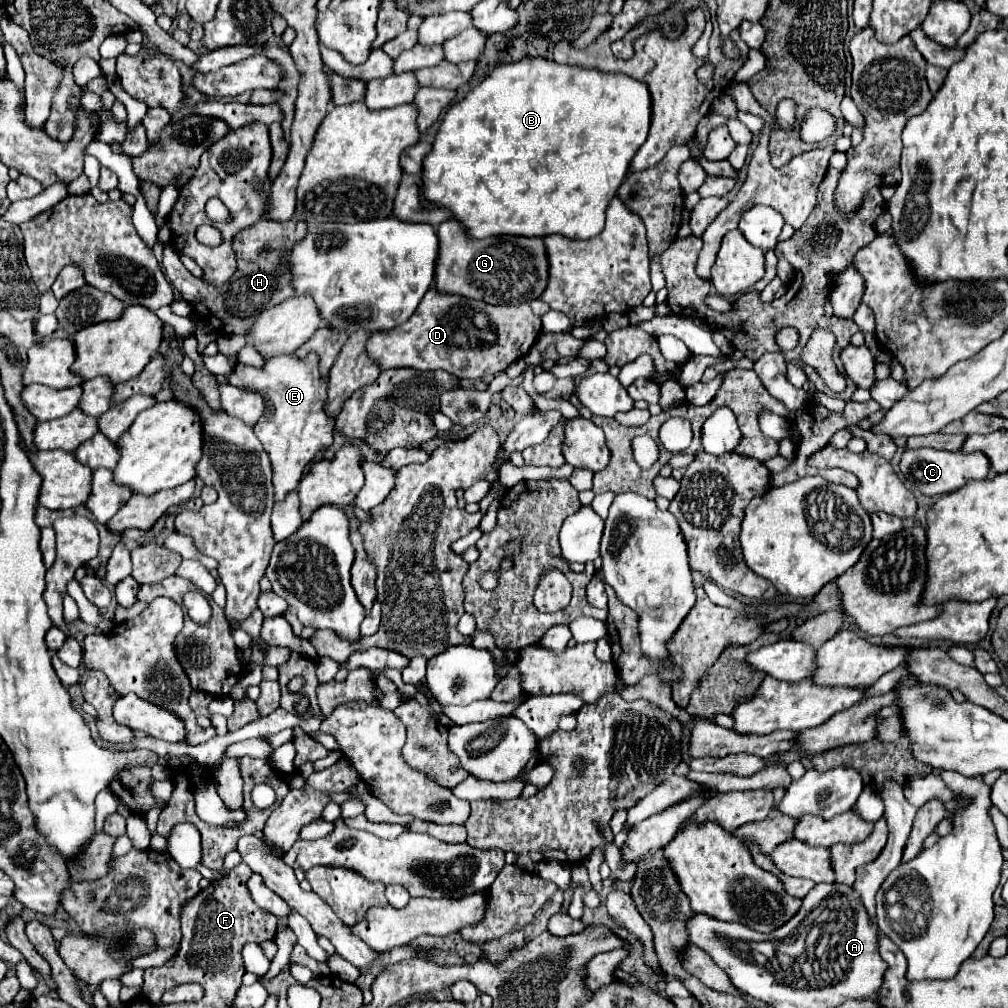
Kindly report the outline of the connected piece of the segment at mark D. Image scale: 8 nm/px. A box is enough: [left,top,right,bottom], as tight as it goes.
[366,288,542,378]

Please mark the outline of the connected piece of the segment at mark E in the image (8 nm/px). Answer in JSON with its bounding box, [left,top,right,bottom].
[230,354,334,502]

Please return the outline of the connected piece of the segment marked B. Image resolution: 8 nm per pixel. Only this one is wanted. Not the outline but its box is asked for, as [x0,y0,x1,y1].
[422,58,650,240]

